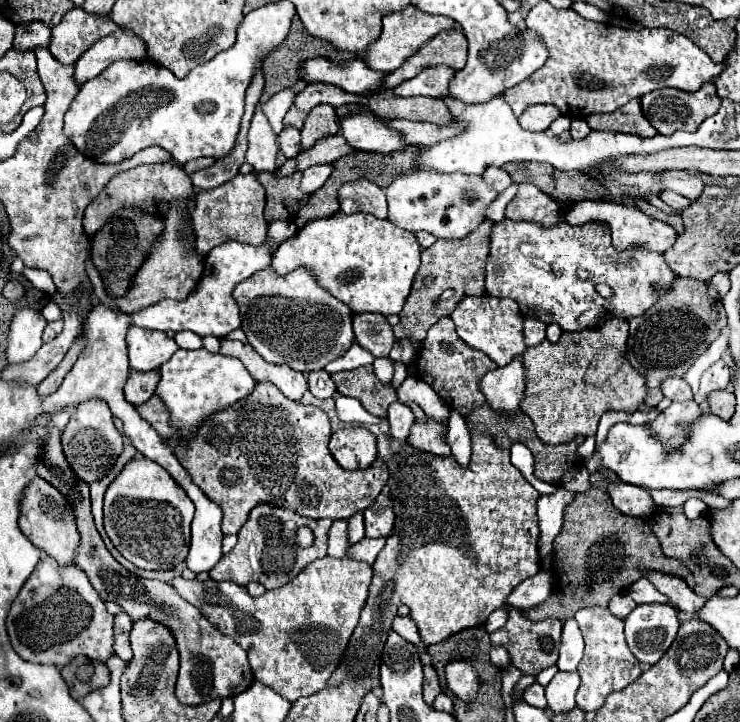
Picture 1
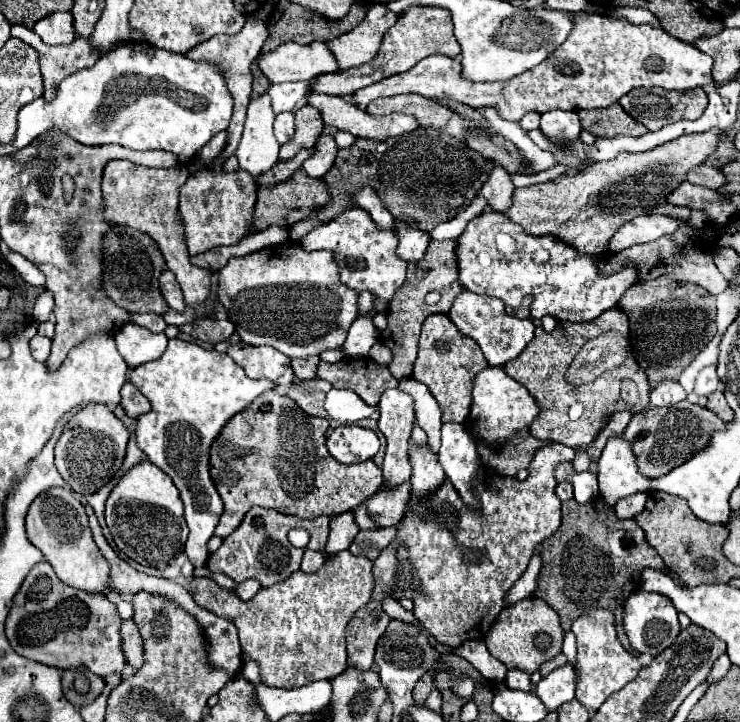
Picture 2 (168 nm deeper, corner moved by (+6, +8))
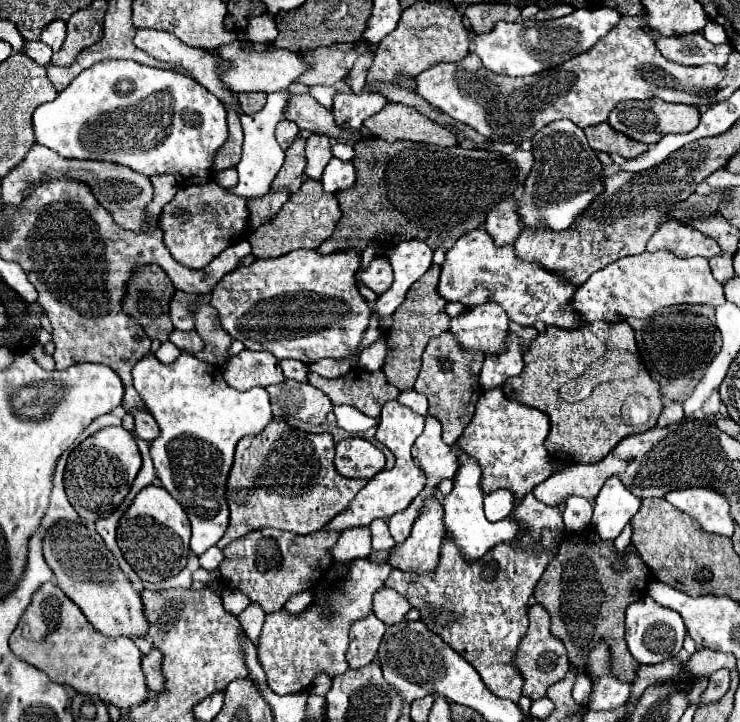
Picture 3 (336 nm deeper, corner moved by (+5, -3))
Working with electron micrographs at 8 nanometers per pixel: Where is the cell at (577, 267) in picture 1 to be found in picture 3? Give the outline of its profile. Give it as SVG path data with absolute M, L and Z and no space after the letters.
M475 228L455 242L441 266L437 288L447 302L461 302L467 308L495 302L507 312L509 320L521 326L535 326L537 322L543 322L547 326L575 330L585 322L571 304L577 288L575 284L537 262L521 262L511 244L497 246L485 228Z

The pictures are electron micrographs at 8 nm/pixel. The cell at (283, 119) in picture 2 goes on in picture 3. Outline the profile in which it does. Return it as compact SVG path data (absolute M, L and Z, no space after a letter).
M281 120L281 122L277 124L277 142L279 142L279 146L281 146L283 150L287 150L287 148L291 146L291 142L295 140L297 134L299 134L299 128L297 128L293 122Z

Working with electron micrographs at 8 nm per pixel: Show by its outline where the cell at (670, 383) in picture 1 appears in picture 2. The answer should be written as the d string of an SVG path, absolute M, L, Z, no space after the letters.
M662 381L656 389L650 393L650 405L654 407L670 407L686 399L686 393L680 383L676 381Z

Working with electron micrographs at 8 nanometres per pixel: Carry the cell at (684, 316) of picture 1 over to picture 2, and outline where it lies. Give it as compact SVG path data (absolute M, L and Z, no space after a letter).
M660 277L650 285L630 287L618 301L618 307L630 319L630 347L638 365L646 371L652 389L666 379L678 381L680 373L716 335L716 297L706 293L706 289L698 289L698 285L678 285L676 281L670 281L670 277Z

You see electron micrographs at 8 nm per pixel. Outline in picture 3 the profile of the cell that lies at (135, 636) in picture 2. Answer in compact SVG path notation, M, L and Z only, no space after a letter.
M151 648L149 654L143 656L141 660L143 674L147 680L147 688L153 692L163 690L163 674L161 674L161 652L157 648Z

